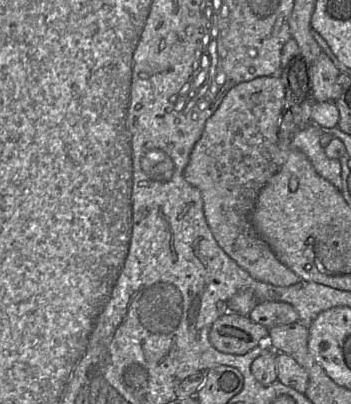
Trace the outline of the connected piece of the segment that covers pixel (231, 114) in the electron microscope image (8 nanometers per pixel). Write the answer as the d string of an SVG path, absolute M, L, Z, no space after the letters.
M279 75L260 76L232 87L207 120L183 172L185 180L200 191L206 221L223 251L254 279L275 286L294 285L302 279L281 263L269 245L257 234L251 222L251 214L259 192L280 170L287 157L286 143L290 141L279 138L284 100L285 88Z

